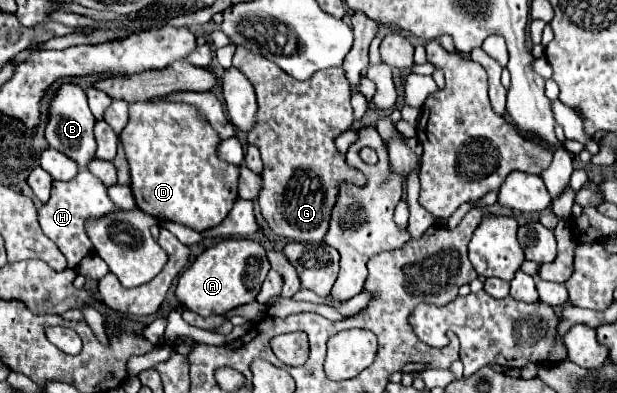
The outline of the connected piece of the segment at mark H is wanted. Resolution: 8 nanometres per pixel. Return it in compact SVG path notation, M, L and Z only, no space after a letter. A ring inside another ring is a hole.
M81 169L77 173L77 177L71 181L67 181L67 183L55 181L53 183L51 199L39 209L39 225L41 225L43 233L61 249L61 253L67 257L69 267L73 269L85 255L89 255L93 251L93 245L83 229L85 219L101 217L115 209L117 207L107 197L107 187L95 175L91 175L87 169Z

